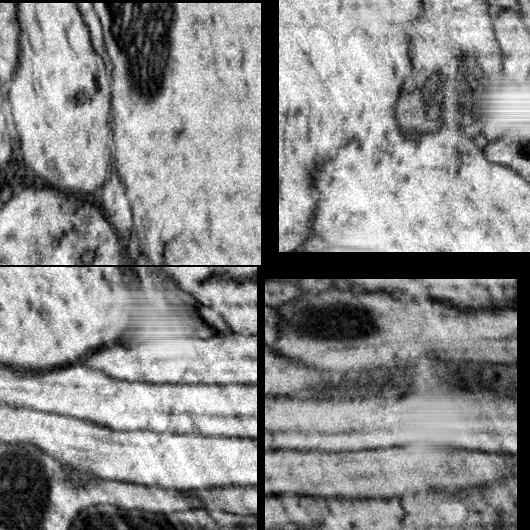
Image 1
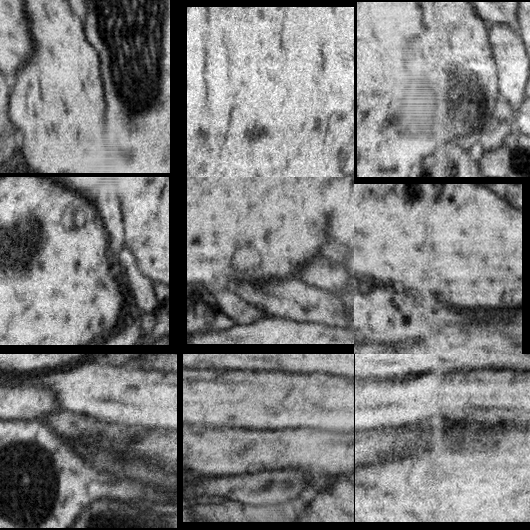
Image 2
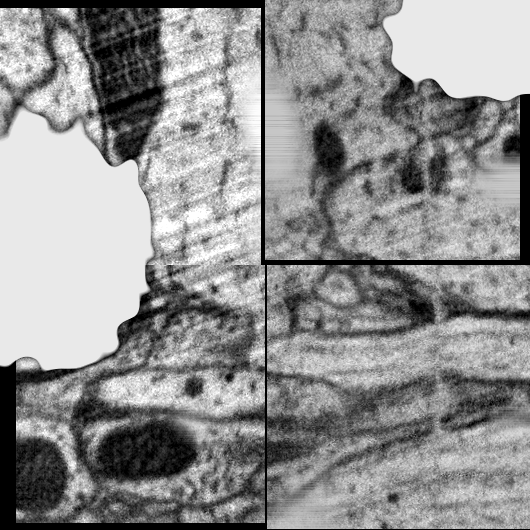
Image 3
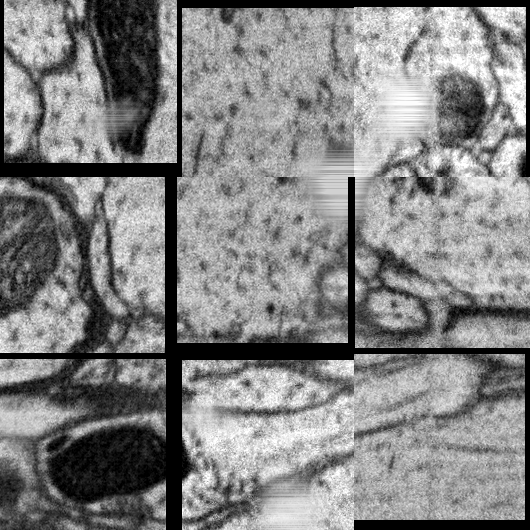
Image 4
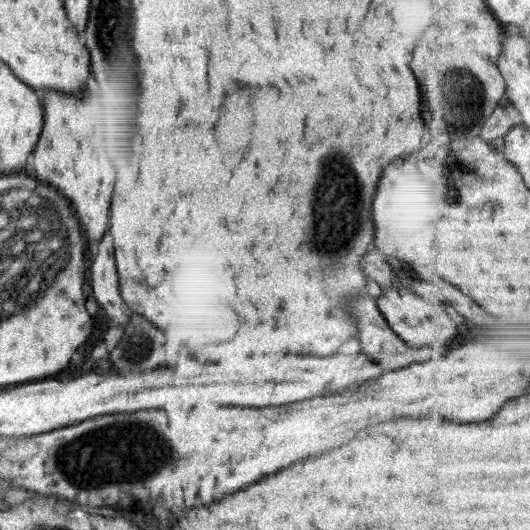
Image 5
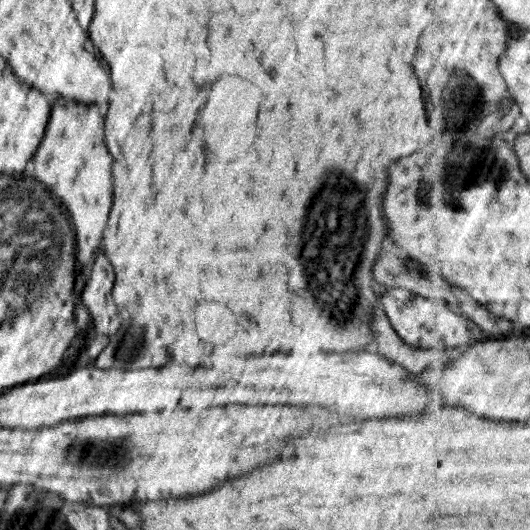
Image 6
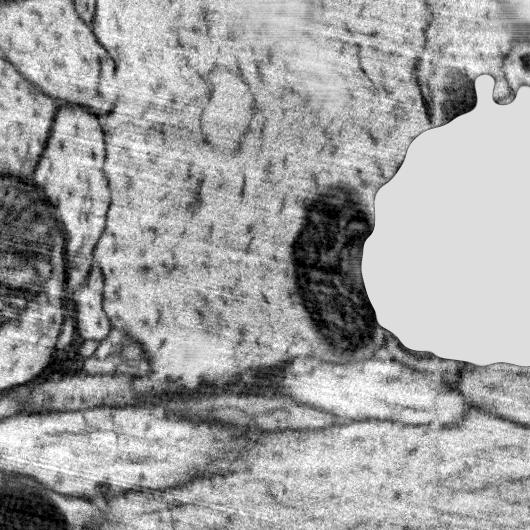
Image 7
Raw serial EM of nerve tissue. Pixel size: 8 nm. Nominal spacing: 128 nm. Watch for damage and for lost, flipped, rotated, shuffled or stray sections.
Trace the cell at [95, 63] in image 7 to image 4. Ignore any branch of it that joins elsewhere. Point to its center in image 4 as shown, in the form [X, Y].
[16, 5]

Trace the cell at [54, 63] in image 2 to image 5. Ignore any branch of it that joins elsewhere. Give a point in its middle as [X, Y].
[71, 154]

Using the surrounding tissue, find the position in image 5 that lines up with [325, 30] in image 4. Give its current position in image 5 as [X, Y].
[320, 22]

